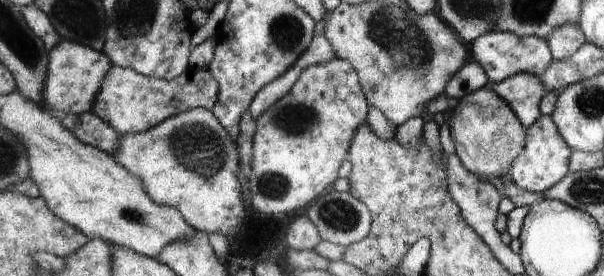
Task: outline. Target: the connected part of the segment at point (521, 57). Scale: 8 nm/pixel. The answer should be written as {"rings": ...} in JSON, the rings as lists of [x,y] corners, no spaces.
{"rings":[[[487,32],[472,41],[472,56],[485,70],[490,84],[496,84],[509,79],[518,73],[530,73],[540,77],[554,62],[554,56],[546,40],[538,37],[520,37],[512,33]]]}

